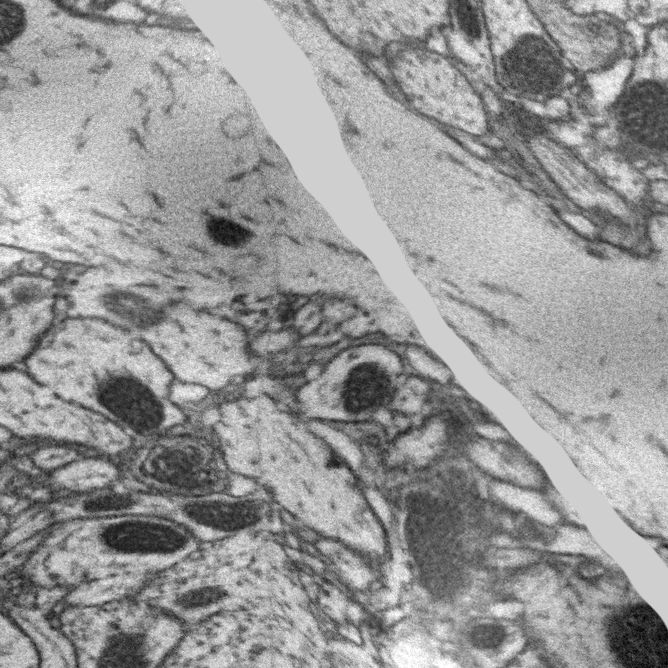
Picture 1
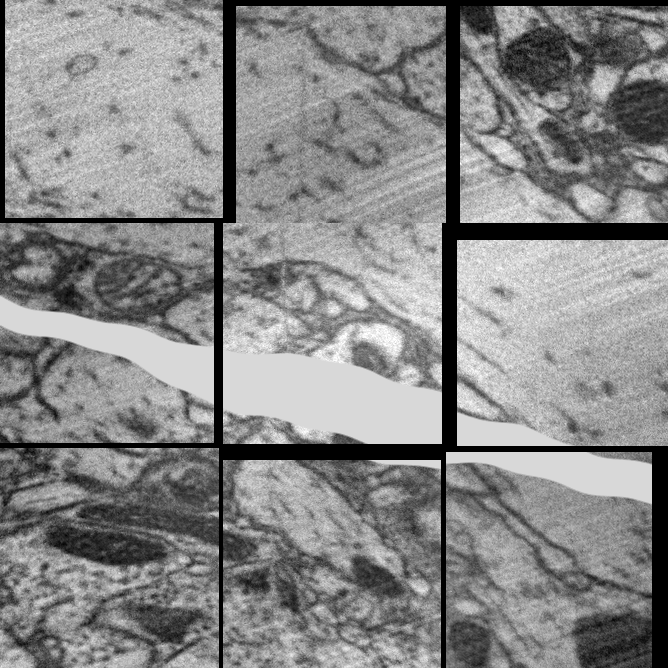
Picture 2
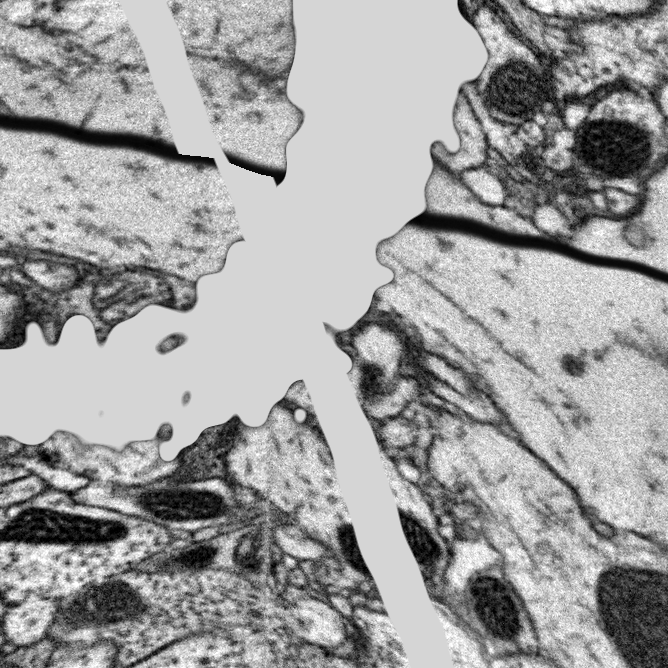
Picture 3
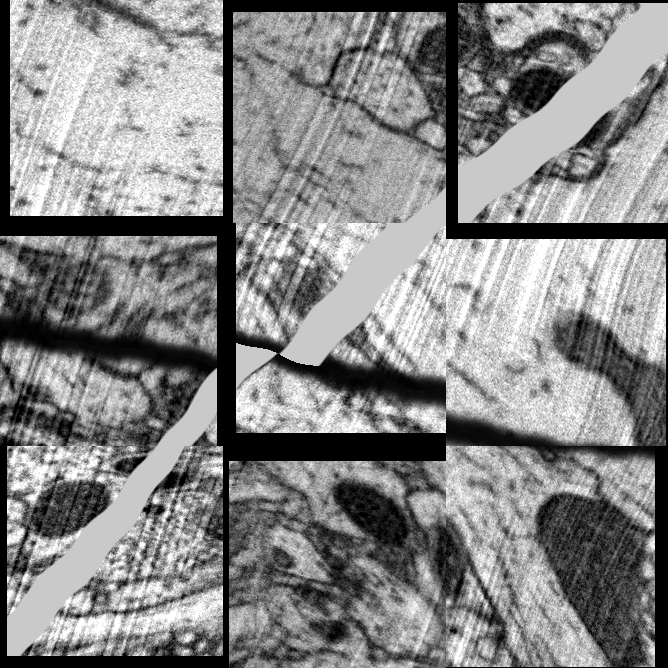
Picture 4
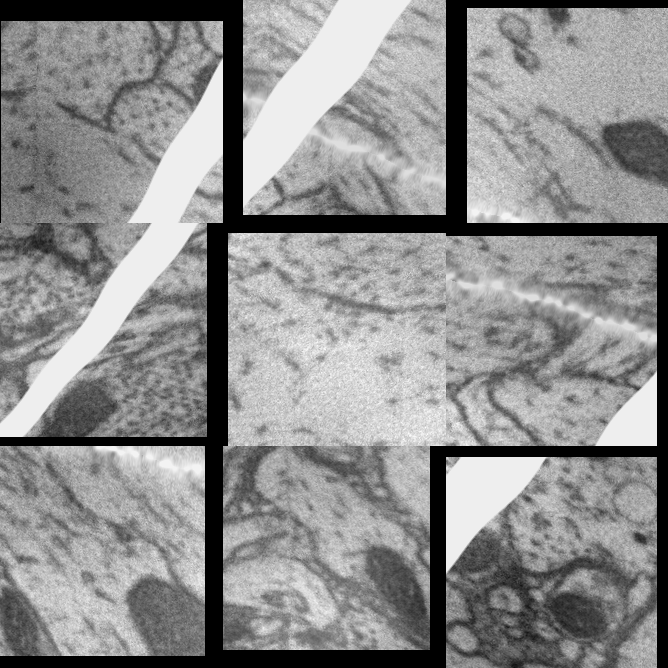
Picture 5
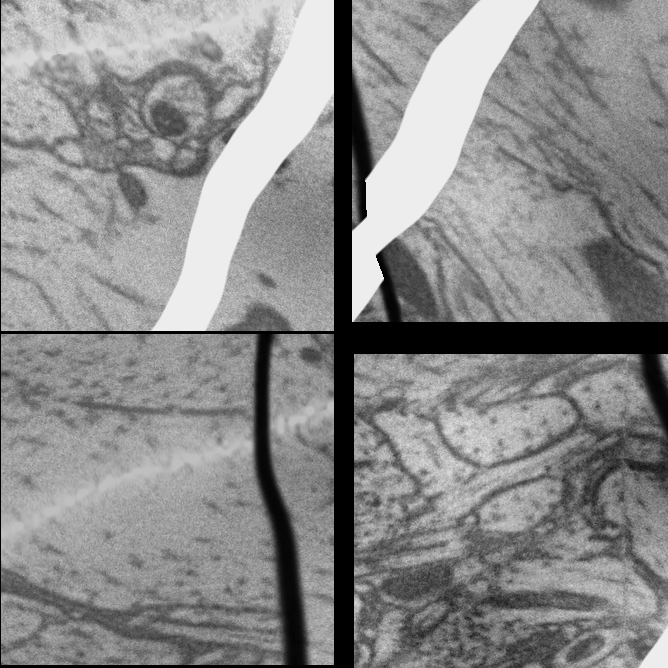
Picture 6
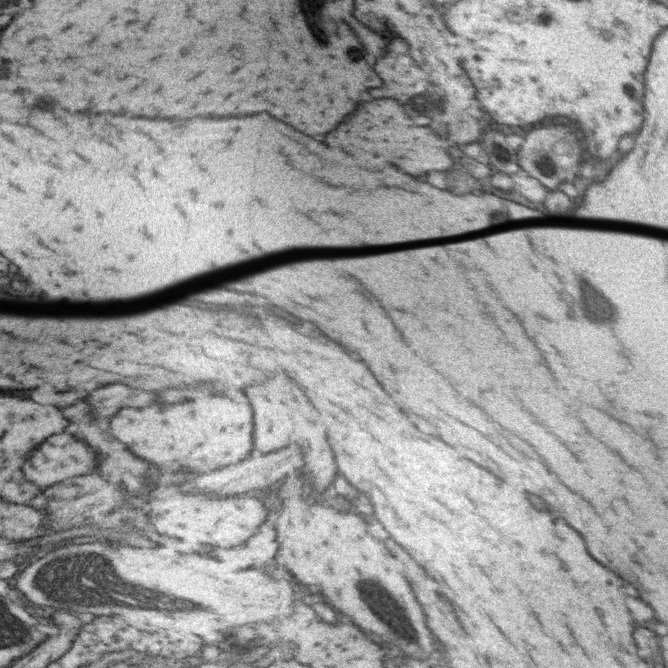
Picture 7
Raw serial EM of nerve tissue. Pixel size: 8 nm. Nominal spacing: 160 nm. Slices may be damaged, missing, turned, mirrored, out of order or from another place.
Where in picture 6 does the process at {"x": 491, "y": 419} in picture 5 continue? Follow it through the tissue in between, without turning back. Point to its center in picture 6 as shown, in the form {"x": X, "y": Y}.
{"x": 416, "y": 442}

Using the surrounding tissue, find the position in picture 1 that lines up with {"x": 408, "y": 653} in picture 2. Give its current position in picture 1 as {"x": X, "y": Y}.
{"x": 396, "y": 651}

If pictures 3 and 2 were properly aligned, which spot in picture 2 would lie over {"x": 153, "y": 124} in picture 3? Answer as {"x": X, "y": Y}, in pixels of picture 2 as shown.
{"x": 187, "y": 65}

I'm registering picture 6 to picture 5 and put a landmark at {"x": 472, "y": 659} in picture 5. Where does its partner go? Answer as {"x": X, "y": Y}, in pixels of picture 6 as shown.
{"x": 95, "y": 173}

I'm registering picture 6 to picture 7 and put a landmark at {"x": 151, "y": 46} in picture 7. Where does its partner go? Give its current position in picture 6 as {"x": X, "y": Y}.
{"x": 124, "y": 350}

